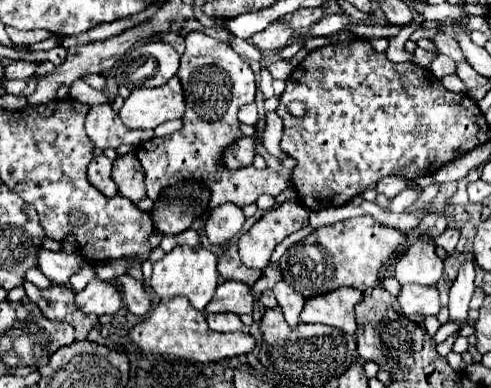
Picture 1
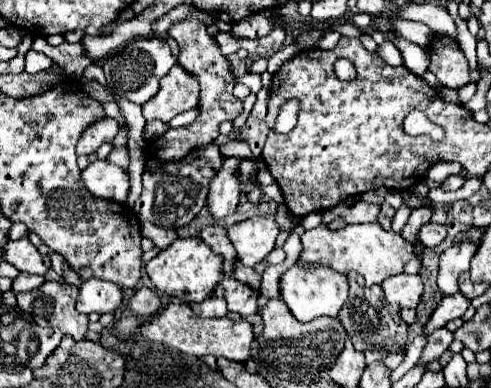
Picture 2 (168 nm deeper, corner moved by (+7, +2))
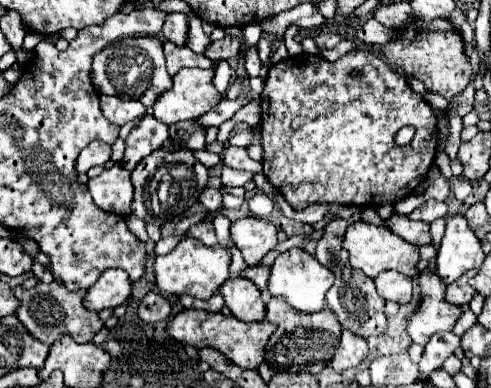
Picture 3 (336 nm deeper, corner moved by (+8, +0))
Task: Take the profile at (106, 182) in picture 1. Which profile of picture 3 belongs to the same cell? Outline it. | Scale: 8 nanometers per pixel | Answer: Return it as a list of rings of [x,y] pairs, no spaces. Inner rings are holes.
[[[112,165],[110,169],[104,169],[98,177],[90,179],[88,191],[92,193],[92,199],[100,209],[116,213],[120,217],[130,215],[132,181],[130,173],[124,171],[120,165]]]

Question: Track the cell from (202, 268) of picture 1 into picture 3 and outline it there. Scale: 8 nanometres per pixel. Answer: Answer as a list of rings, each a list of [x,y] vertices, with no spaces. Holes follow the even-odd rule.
[[[184,237],[172,253],[156,257],[154,271],[156,271],[158,289],[162,293],[172,293],[178,297],[186,293],[196,299],[210,299],[222,287],[222,283],[230,277],[228,273],[230,261],[232,261],[232,255],[222,245],[216,243],[214,247],[208,247],[194,237]]]

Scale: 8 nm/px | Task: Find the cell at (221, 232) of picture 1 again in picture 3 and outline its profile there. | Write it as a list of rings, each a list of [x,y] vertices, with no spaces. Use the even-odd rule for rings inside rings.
[[[228,145],[226,151],[224,151],[224,163],[234,167],[234,169],[262,169],[262,163],[260,161],[254,161],[246,147],[234,147],[234,145]]]

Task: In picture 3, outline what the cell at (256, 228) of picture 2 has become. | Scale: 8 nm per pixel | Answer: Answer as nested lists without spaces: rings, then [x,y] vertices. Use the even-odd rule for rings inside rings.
[[[244,217],[232,223],[232,239],[244,255],[248,265],[258,265],[262,257],[272,251],[278,243],[278,229],[266,217]]]

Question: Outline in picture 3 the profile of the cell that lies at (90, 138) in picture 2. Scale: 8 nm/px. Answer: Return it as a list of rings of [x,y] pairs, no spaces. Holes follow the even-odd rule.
[[[90,143],[76,159],[76,173],[86,173],[90,167],[104,165],[112,155],[112,147],[106,143]]]

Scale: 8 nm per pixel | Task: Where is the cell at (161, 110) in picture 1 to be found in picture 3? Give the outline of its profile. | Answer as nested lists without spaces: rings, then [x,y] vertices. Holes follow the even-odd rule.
[[[184,69],[174,75],[172,89],[164,91],[154,107],[154,117],[162,123],[178,123],[208,113],[222,101],[214,87],[214,69]]]

